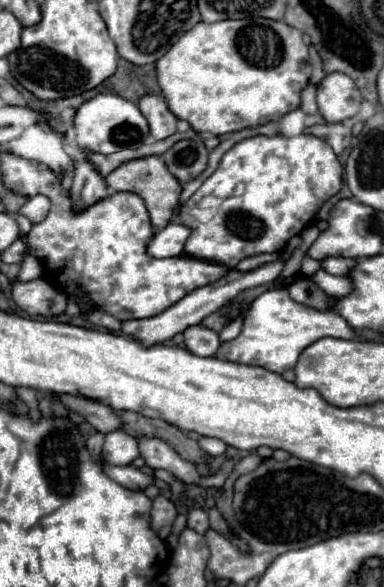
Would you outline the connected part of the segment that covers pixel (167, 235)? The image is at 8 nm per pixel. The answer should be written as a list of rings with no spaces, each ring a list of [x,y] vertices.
[[[170,223],[168,227],[154,233],[148,245],[152,257],[178,257],[184,253],[184,243],[190,237],[190,227],[182,223]]]

